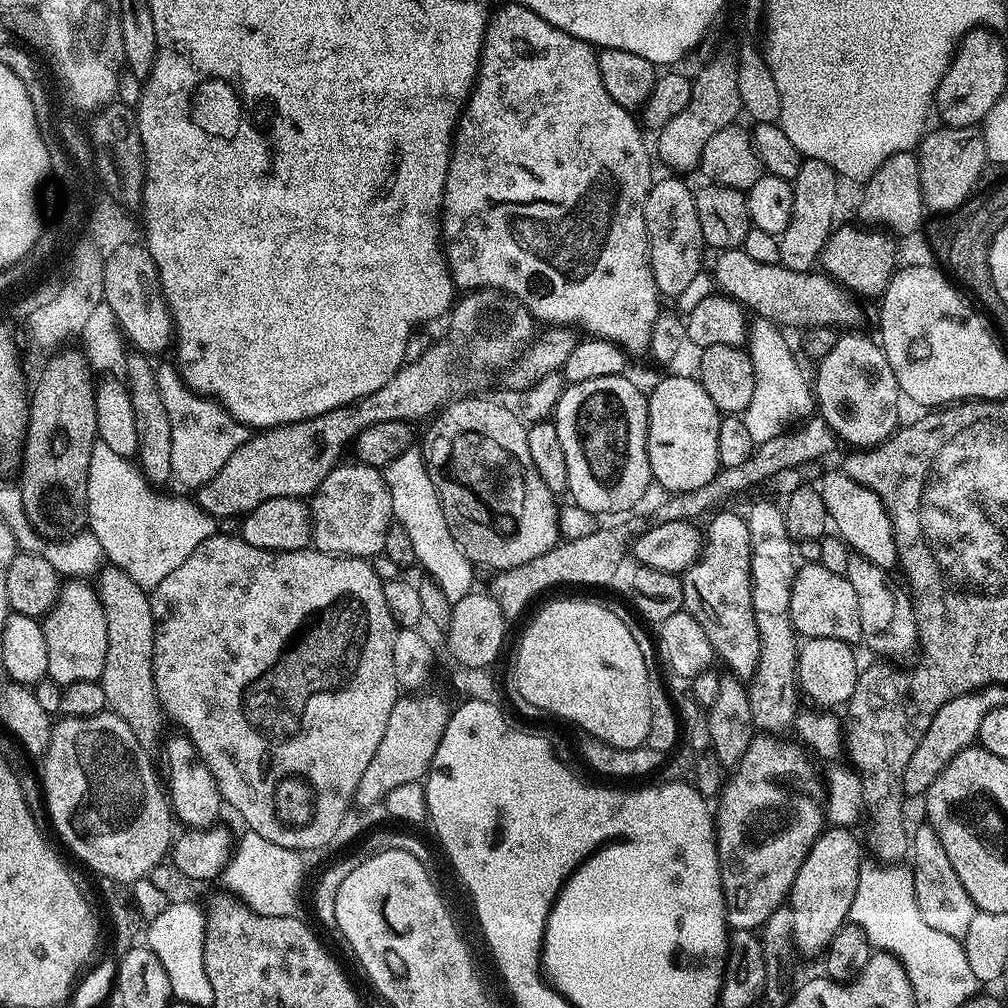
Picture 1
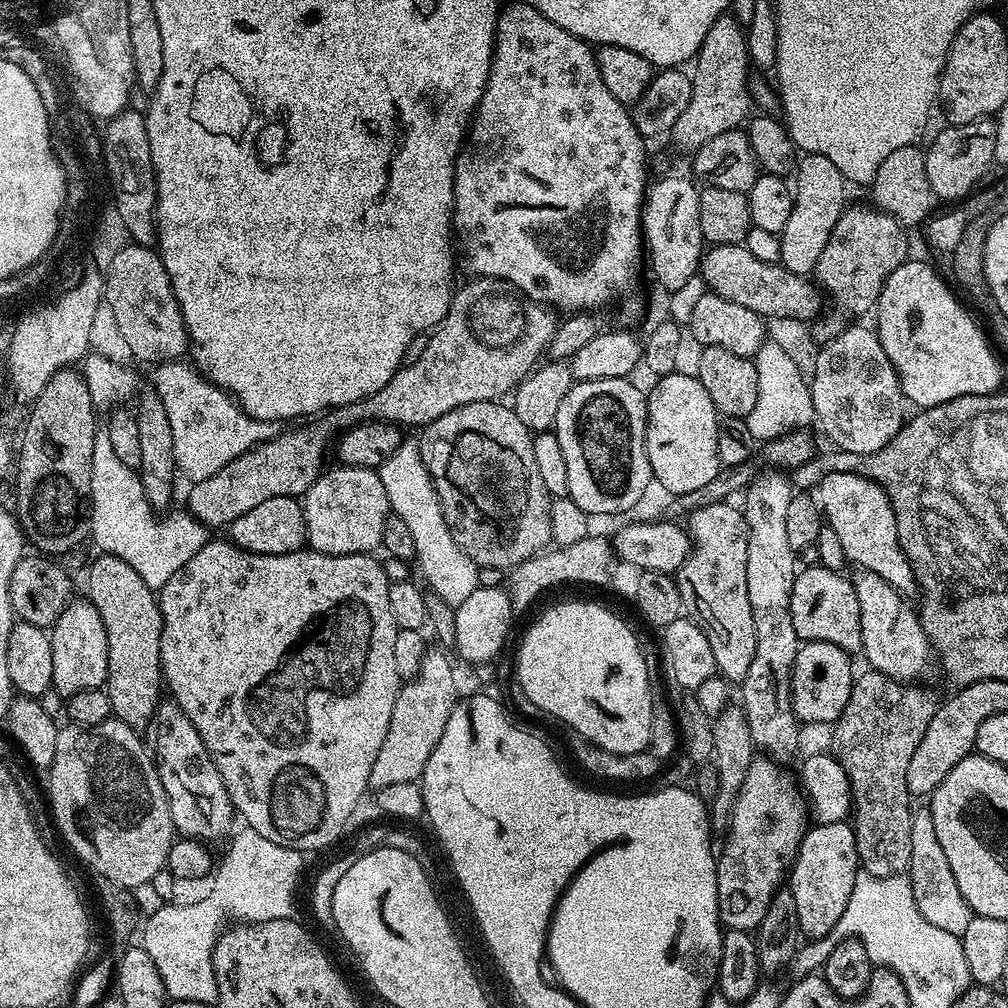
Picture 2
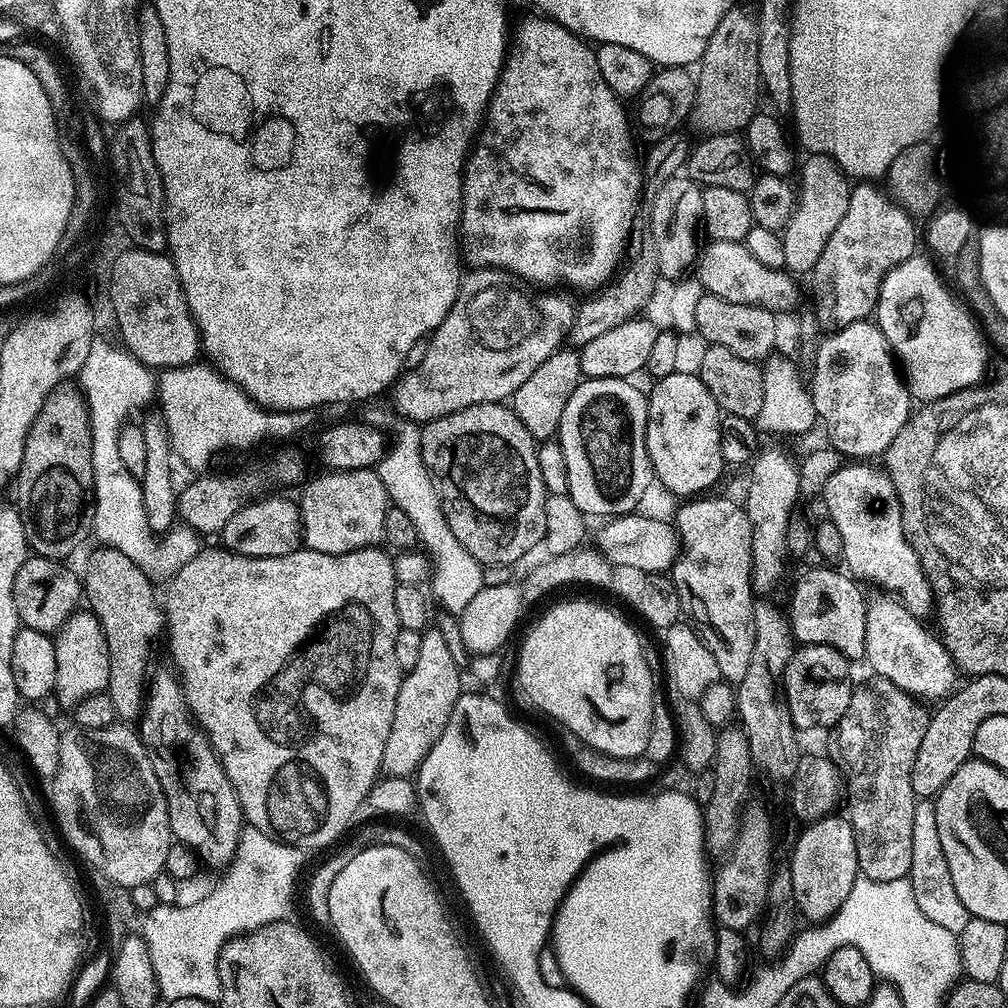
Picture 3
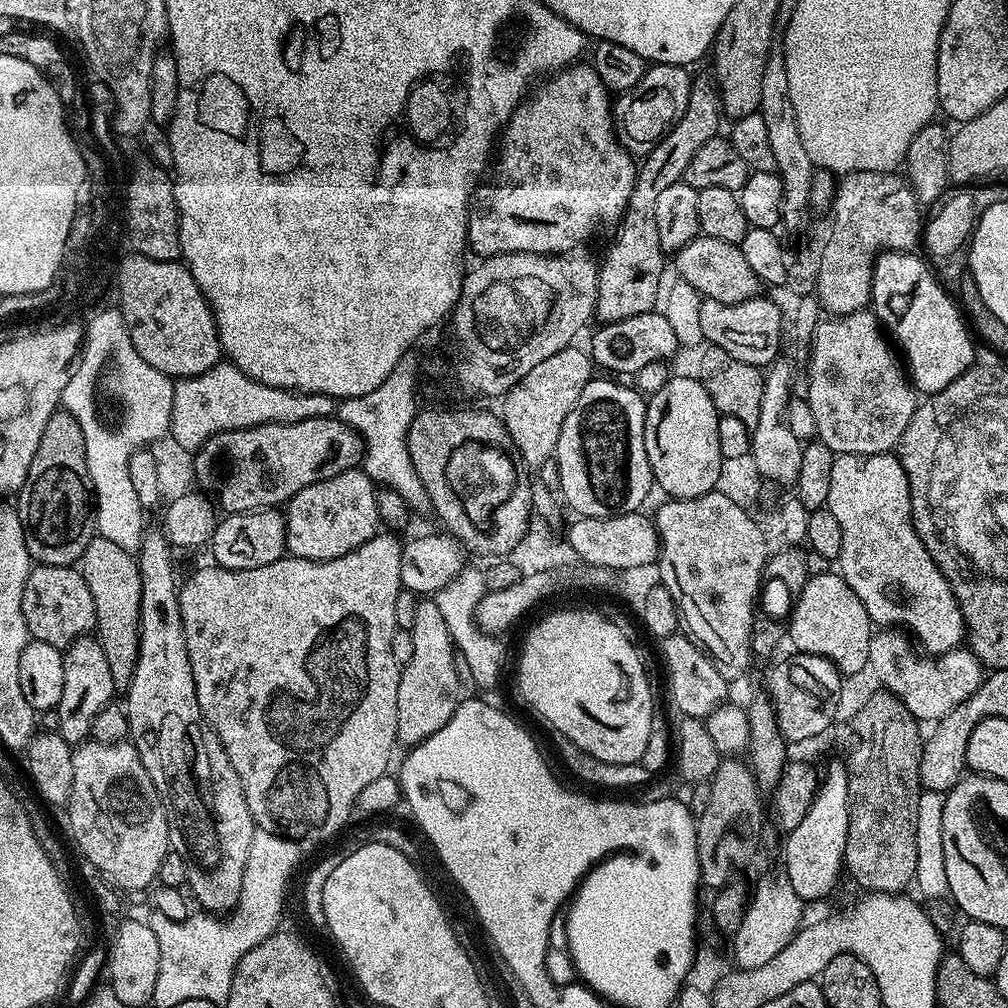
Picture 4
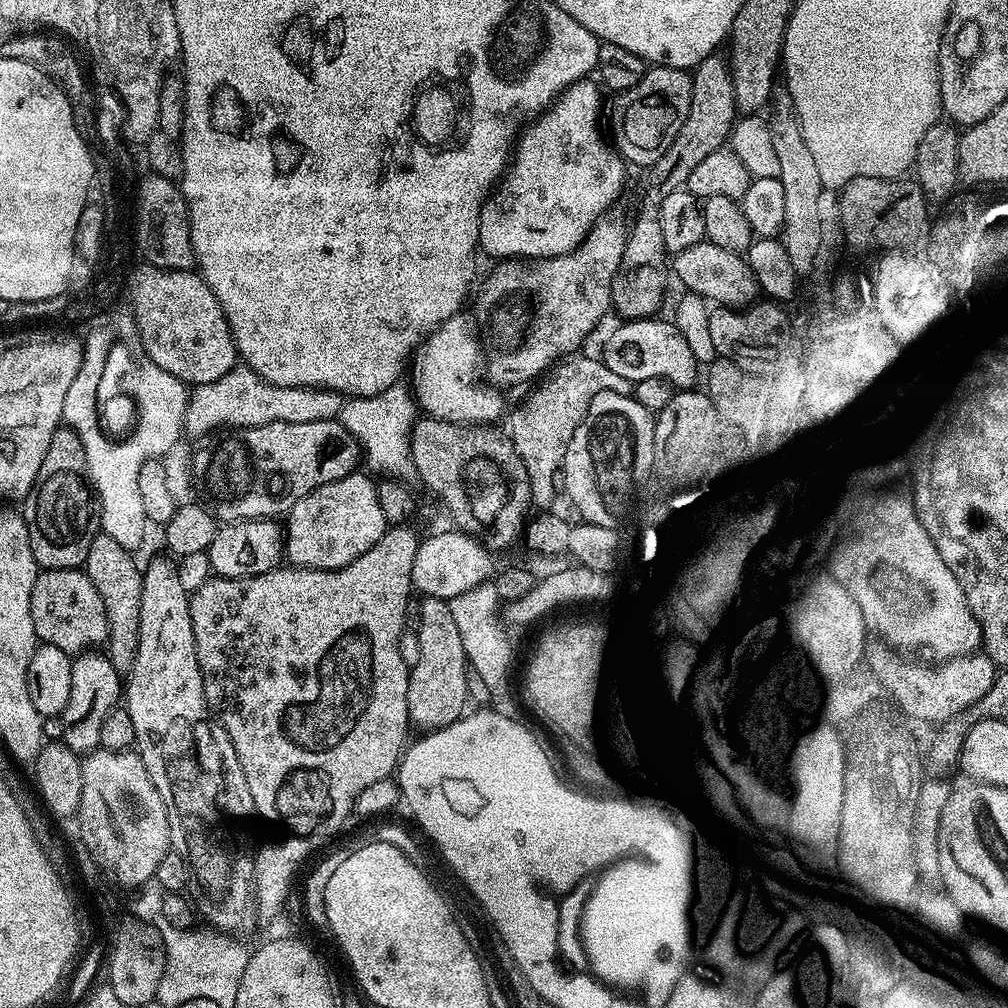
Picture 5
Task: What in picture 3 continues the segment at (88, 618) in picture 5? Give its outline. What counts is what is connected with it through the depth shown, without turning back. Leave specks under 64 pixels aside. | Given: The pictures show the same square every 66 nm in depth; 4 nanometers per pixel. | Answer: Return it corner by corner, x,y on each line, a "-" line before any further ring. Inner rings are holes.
35,554
29,555
28,559
22,562
22,570
18,570
18,578
14,578
14,610
18,610
18,618
20,619
21,625
25,628
33,628
34,630
38,630
39,632
47,632
49,634
55,634
59,632
60,628
63,627
65,623
72,616
75,616
78,612
78,609
82,604
82,580
78,575
77,569
76,572
72,568
67,568
67,563
61,562
59,560
51,560
50,558
46,558
45,556
38,556

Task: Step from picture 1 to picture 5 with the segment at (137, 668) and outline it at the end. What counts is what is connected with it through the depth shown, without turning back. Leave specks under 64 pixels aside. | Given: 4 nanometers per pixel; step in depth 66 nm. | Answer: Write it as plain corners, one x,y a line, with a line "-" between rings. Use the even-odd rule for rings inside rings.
102,530
93,535
90,542
90,550
86,554
82,565
83,571
88,573
90,582
94,582
94,590
102,598
102,606
106,606
106,618
108,619
108,642
106,645
106,655
114,670
121,674
126,674
134,666
134,658
138,648
138,626
140,625
140,607
142,606
142,575
141,565
136,565
136,560
129,549
118,546
114,538
110,538

